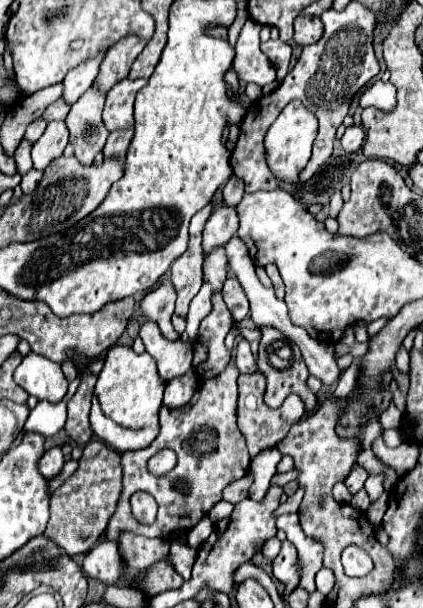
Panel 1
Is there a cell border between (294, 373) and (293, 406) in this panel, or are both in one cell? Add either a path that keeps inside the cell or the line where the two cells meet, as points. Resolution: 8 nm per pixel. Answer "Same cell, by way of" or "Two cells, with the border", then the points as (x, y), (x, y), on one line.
Two cells, with the border (257, 370), (260, 370), (265, 375), (266, 390), (263, 400), (268, 407), (281, 407), (286, 397), (298, 394), (305, 403), (305, 408), (308, 412)

